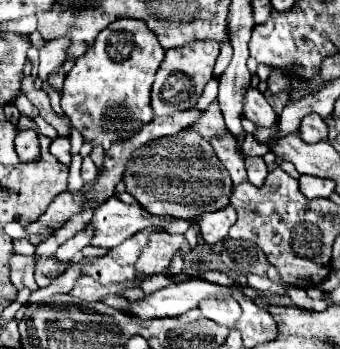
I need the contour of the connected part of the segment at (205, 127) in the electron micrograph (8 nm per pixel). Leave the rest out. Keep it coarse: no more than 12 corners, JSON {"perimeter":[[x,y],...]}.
{"perimeter":[[212,101],[188,127],[206,141],[228,133],[220,103]]}

